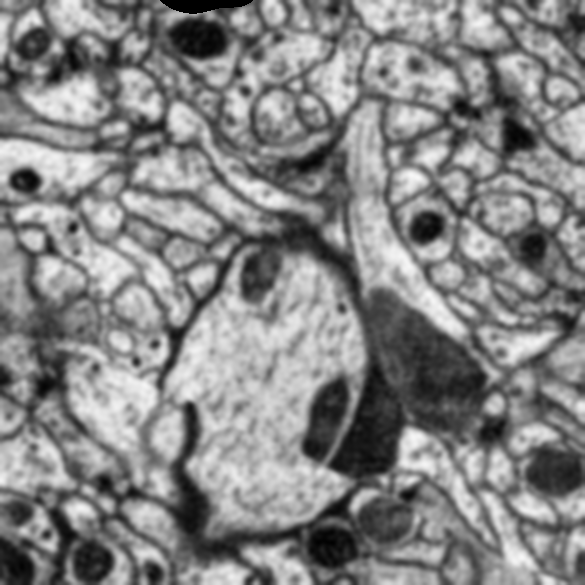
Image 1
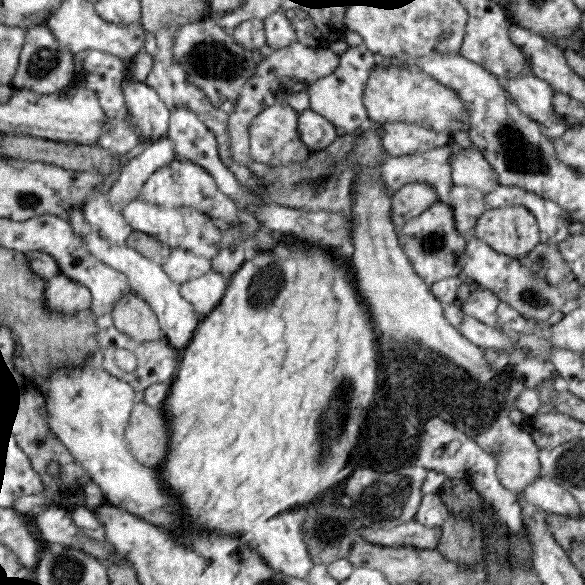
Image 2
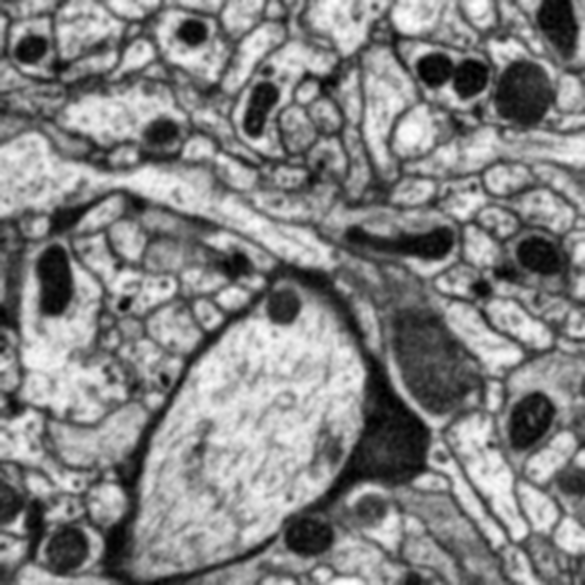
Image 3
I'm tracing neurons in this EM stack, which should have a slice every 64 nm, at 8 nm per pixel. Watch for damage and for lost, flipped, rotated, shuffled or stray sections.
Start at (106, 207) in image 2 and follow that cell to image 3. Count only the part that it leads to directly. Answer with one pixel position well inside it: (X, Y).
(129, 240)

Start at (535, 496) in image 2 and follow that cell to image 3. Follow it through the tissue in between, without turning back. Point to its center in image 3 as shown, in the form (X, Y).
(571, 537)

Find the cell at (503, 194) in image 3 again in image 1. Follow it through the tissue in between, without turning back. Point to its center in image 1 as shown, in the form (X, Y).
(483, 162)

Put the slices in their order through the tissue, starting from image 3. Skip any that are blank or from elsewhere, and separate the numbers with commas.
3, 1, 2

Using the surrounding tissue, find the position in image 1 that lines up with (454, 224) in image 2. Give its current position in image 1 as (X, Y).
(451, 206)

